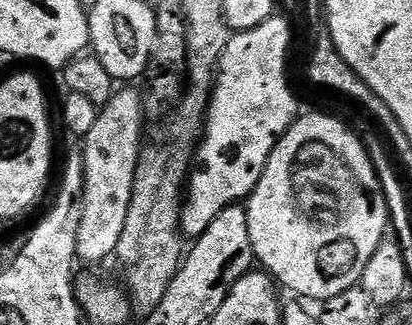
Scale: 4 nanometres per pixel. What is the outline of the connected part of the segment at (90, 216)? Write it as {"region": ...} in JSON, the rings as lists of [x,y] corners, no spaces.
{"region":[[[125,85],[100,108],[94,127],[83,138],[84,207],[80,235],[77,236],[77,256],[82,262],[97,263],[117,250],[134,191],[143,127],[142,92],[136,86]]]}

